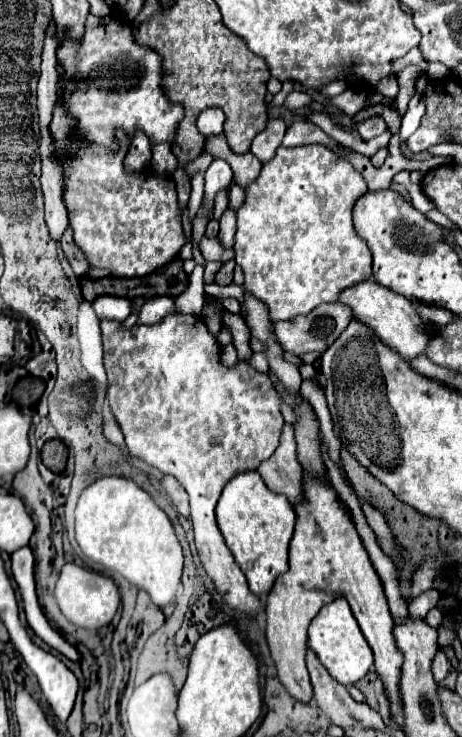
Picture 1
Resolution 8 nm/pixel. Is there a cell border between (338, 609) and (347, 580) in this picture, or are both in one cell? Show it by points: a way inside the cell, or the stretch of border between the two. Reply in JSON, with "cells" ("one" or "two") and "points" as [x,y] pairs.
{"cells":"two","points":[[313,619],[325,604],[332,602],[332,599],[343,597],[347,599],[349,606],[351,606],[351,610],[360,627]]}

